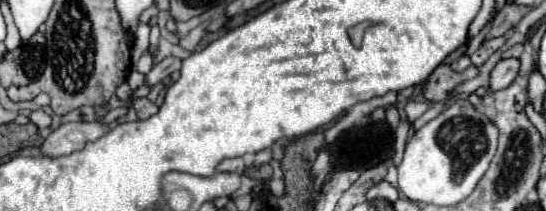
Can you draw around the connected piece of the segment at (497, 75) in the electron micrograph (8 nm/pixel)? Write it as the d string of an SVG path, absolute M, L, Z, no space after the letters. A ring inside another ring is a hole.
M501 59L495 69L491 71L491 83L489 83L489 91L499 91L505 89L519 73L519 59Z

